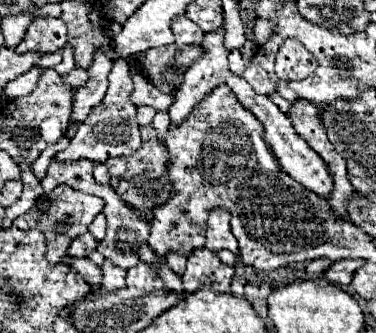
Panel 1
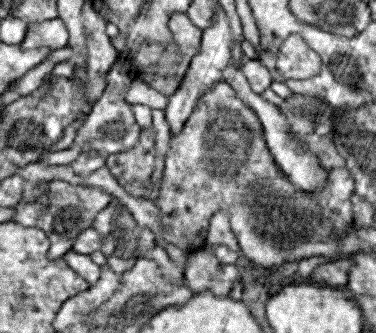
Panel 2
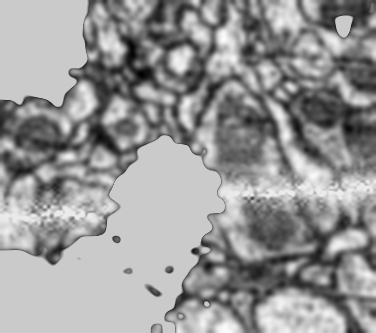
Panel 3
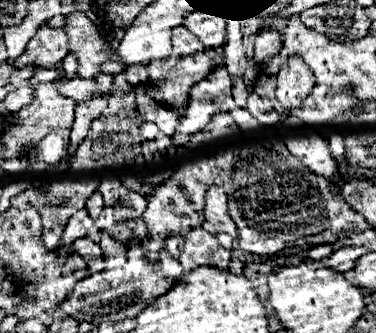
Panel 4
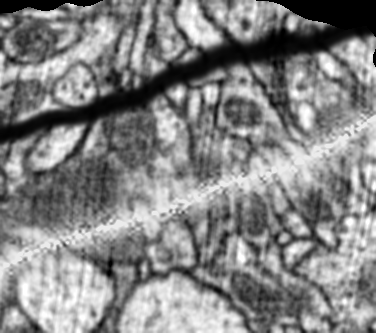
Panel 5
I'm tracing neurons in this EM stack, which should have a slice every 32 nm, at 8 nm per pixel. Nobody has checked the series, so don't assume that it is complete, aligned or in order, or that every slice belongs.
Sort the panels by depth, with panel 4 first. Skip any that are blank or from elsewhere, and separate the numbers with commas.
4, 1, 5, 2, 3

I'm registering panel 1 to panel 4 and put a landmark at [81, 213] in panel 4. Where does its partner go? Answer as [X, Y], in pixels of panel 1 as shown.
[83, 237]

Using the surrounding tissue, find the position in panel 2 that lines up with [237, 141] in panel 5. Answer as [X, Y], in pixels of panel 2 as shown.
[119, 158]

